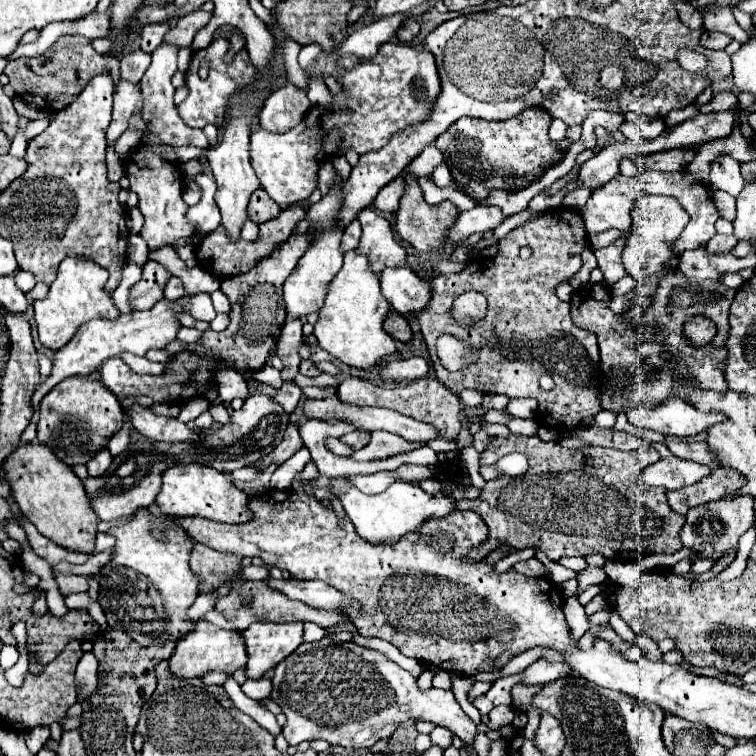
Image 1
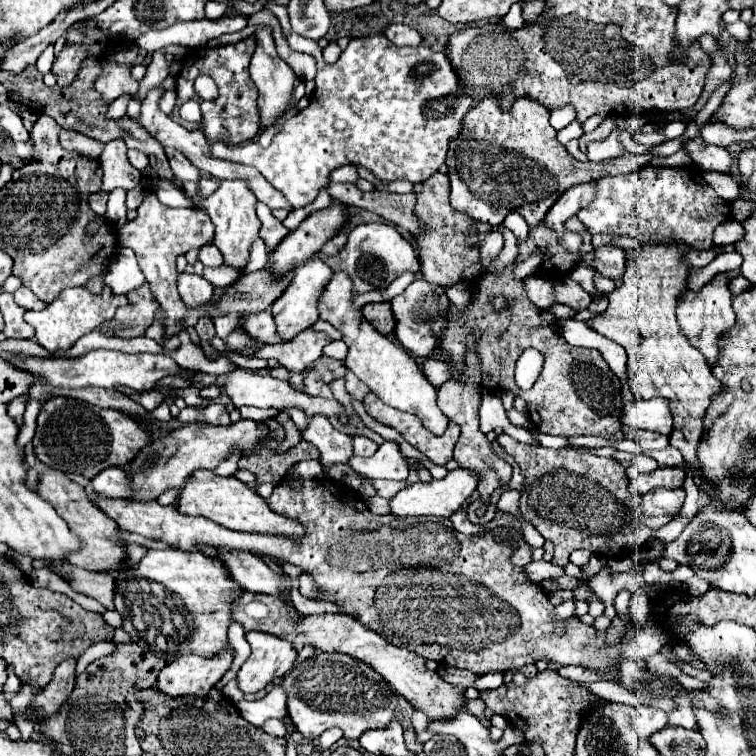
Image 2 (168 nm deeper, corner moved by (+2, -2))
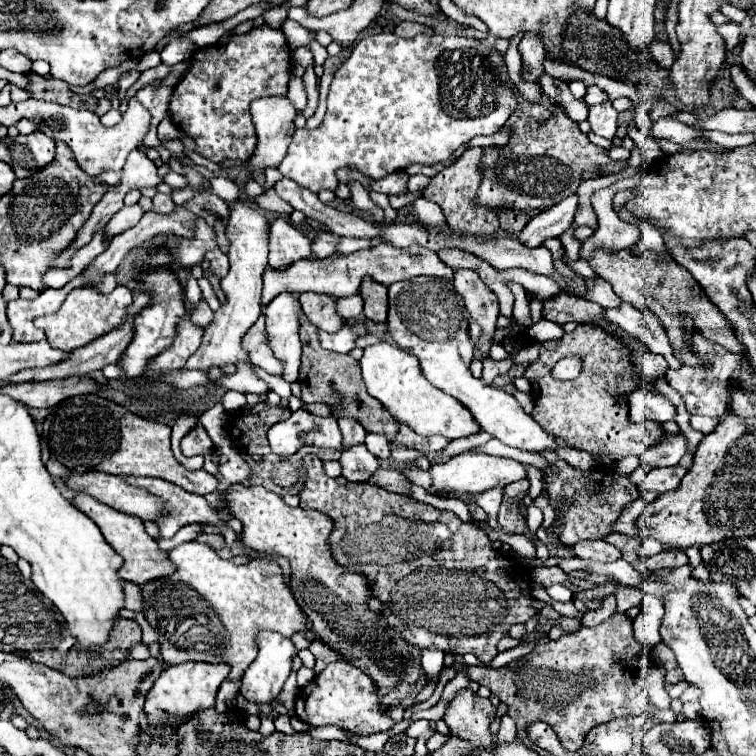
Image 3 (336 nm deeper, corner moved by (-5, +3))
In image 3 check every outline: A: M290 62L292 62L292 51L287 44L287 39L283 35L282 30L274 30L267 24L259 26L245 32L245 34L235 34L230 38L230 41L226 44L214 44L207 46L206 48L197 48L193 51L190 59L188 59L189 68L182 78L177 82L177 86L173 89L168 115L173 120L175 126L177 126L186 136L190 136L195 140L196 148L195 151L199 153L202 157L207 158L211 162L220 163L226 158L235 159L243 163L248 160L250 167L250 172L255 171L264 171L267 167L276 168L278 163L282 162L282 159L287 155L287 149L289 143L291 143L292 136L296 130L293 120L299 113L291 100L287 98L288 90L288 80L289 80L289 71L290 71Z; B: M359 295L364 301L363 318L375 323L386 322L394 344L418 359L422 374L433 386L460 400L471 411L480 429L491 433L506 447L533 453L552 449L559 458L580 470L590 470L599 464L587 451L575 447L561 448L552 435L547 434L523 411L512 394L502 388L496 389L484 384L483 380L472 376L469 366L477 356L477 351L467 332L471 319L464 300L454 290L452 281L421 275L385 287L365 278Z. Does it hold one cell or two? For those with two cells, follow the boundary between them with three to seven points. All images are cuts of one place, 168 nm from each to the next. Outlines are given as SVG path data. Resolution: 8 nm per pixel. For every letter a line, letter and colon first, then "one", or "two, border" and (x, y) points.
A: two, border (285, 95), (259, 97), (249, 105), (257, 141), (247, 159)
B: two, border (388, 287), (387, 304), (386, 321)

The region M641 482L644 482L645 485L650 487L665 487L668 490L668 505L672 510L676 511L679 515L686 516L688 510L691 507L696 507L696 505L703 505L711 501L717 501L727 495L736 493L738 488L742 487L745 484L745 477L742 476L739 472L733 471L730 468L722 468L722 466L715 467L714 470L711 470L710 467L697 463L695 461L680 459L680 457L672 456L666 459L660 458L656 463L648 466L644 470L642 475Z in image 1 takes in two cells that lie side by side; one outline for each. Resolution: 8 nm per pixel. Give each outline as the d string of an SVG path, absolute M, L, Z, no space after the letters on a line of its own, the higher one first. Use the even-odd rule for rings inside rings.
M672 456L660 458L644 470L641 482L650 487L665 487L667 490L680 489L696 484L711 473L710 467L695 461Z
M722 466L715 467L710 474L696 484L668 490L668 505L679 515L686 516L691 507L717 501L736 493L743 484L745 484L745 477L739 472L722 468Z

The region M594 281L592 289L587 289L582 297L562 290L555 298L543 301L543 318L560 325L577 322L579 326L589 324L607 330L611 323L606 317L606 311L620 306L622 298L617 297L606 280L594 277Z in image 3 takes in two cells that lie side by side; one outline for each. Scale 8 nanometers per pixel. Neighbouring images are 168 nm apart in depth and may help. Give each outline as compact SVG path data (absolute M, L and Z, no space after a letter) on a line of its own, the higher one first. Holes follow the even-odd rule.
M594 277L594 281L594 286L592 289L587 289L586 292L583 293L583 298L601 305L604 311L616 309L616 307L620 306L622 298L617 297L617 294L615 294L609 282L598 277Z
M562 290L555 298L542 303L542 316L545 320L560 325L567 322L577 322L579 326L589 324L602 330L607 330L607 326L611 326L601 305L583 297L573 296L567 290Z

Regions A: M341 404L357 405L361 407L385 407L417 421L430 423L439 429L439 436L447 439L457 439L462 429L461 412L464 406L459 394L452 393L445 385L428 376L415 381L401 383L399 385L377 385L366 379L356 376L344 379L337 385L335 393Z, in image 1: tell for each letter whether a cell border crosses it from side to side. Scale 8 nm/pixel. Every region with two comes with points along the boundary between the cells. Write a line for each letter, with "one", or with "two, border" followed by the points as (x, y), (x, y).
A: one

